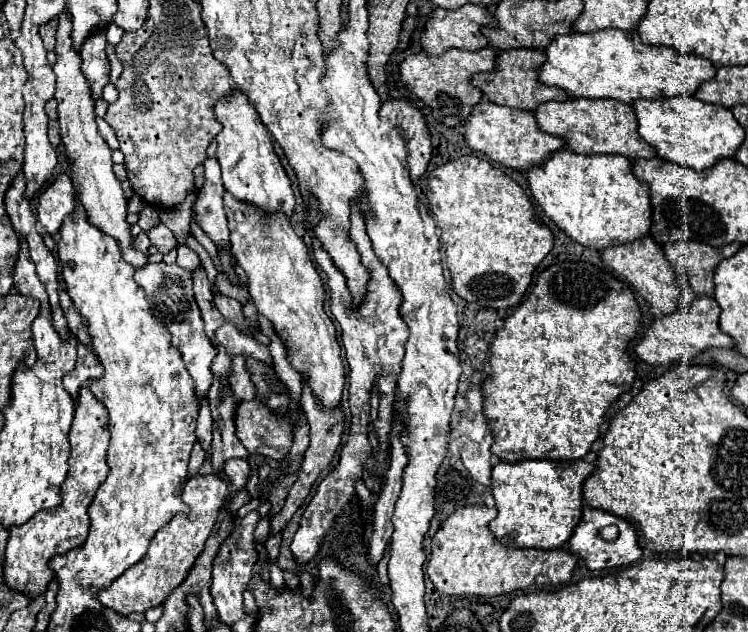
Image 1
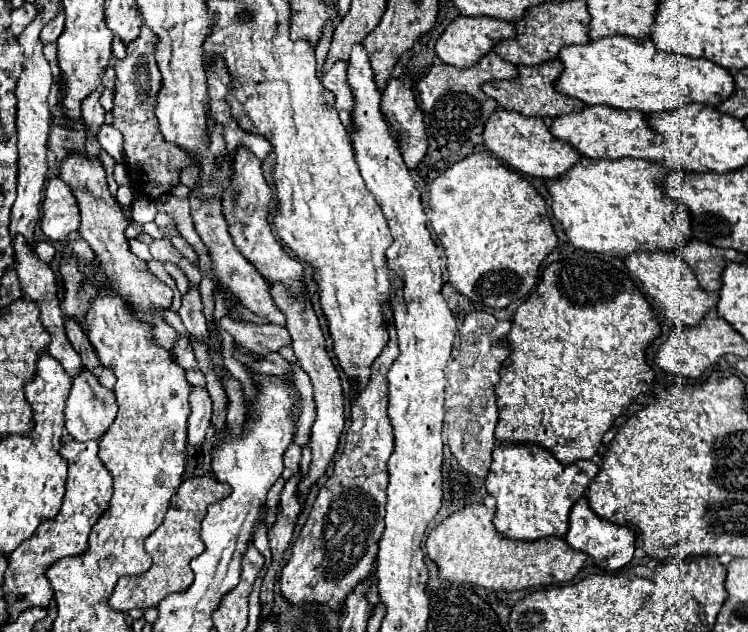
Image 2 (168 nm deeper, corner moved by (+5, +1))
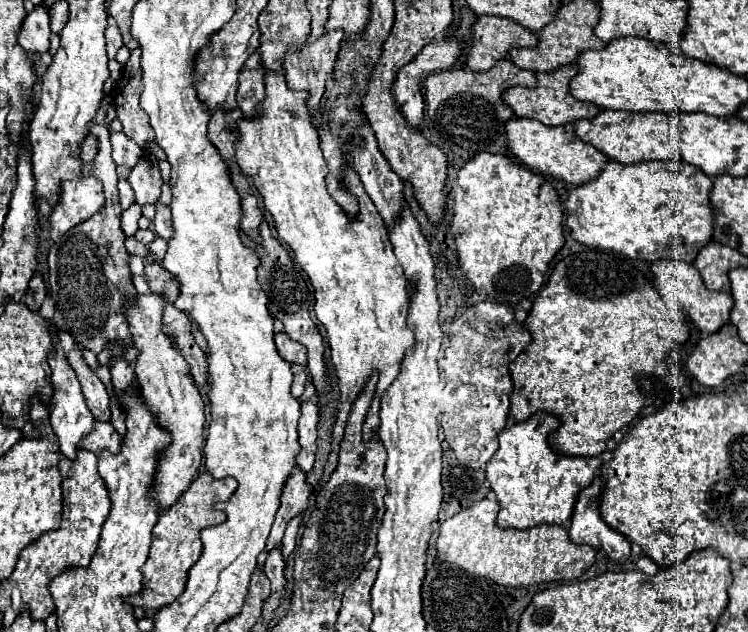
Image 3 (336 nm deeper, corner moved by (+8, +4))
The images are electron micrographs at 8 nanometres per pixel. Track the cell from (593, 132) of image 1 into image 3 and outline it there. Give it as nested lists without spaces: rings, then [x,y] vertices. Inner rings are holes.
[[[605,110],[593,120],[579,120],[573,124],[577,138],[593,144],[597,150],[607,154],[611,160],[621,164],[637,164],[649,160],[679,160],[681,152],[677,146],[677,118],[661,112],[625,112]]]

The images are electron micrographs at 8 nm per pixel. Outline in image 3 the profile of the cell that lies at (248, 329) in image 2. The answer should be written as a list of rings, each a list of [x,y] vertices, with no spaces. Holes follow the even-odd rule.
[[[283,332],[275,334],[275,344],[277,344],[279,354],[285,360],[289,360],[291,364],[301,364],[301,366],[307,364],[307,350],[305,350],[305,346],[293,342],[287,334],[283,334]]]

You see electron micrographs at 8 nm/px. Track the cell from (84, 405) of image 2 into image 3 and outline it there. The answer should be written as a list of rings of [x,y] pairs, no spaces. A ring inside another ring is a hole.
[[[95,422],[95,432],[87,434],[79,442],[79,448],[93,454],[99,454],[101,450],[109,450],[111,454],[115,454],[117,450],[121,450],[121,436],[115,432],[111,422]]]

